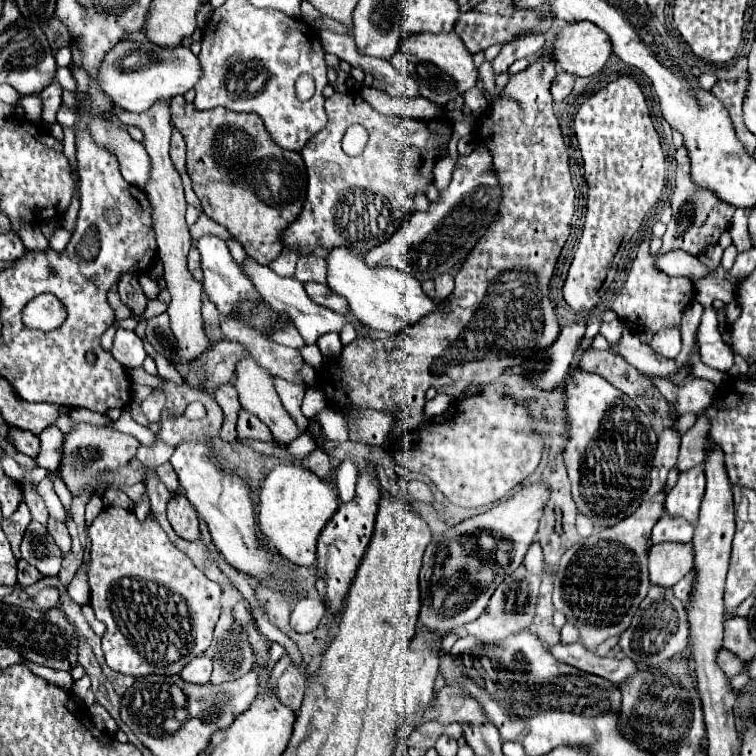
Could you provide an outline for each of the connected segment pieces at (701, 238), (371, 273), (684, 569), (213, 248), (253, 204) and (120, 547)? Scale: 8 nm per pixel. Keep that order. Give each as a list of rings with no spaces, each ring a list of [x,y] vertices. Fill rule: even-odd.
[[[685,144],[677,150],[675,158],[677,158],[677,176],[675,176],[675,192],[671,198],[673,218],[667,224],[667,232],[663,236],[663,246],[659,254],[671,250],[685,250],[693,256],[699,256],[707,246],[719,242],[719,236],[731,224],[735,206],[717,200],[717,194],[709,194],[709,190],[697,190],[697,186],[693,186],[693,180],[689,178],[689,154],[685,154]]]
[[[333,248],[327,256],[327,284],[329,288],[347,300],[349,312],[371,330],[381,330],[387,334],[399,334],[403,328],[415,326],[421,318],[435,312],[439,302],[431,300],[423,290],[419,280],[395,270],[395,268],[367,268],[363,256],[353,254],[347,248]]]
[[[655,544],[649,550],[649,578],[655,586],[673,588],[691,568],[691,544]]]
[[[201,236],[201,238],[193,240],[193,246],[201,254],[201,270],[203,270],[203,276],[207,280],[205,294],[219,308],[221,314],[233,316],[235,314],[235,306],[237,306],[239,300],[249,300],[249,298],[251,300],[259,300],[257,290],[249,282],[249,278],[241,272],[241,266],[231,258],[229,248],[227,248],[227,244],[223,240],[219,240],[217,236]]]
[[[183,96],[171,98],[169,108],[173,126],[183,134],[187,144],[187,174],[193,182],[197,198],[201,200],[203,212],[217,224],[225,226],[231,236],[241,242],[245,252],[259,264],[273,262],[283,250],[279,240],[281,230],[285,230],[301,214],[305,202],[307,174],[299,152],[279,148],[267,134],[263,120],[257,114],[241,114],[223,108],[201,112],[193,108],[191,102],[187,102]]]
[[[103,508],[99,518],[91,524],[87,582],[91,588],[89,604],[95,610],[95,616],[107,626],[101,640],[105,662],[111,670],[135,678],[147,674],[179,674],[195,656],[209,648],[215,622],[221,614],[221,586],[209,580],[151,518],[139,522],[133,512],[123,508]]]

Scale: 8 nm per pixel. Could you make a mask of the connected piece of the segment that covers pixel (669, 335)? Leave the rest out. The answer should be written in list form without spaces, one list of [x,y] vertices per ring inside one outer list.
[[[669,328],[669,330],[659,330],[653,334],[651,340],[651,348],[665,356],[665,358],[677,358],[677,354],[681,352],[681,334],[677,328]]]

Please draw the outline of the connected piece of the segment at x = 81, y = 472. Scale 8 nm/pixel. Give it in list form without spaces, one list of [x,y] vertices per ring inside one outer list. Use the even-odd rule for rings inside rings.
[[[73,422],[71,432],[65,434],[63,448],[61,448],[61,462],[59,462],[59,476],[67,484],[69,492],[79,498],[83,492],[91,490],[91,482],[97,476],[103,476],[105,470],[123,468],[137,452],[139,442],[133,436],[123,432],[105,428],[105,426],[91,426],[87,422]]]

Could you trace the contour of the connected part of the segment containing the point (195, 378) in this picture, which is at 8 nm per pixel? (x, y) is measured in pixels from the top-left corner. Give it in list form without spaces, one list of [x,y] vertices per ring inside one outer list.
[[[221,340],[209,346],[205,354],[195,358],[193,362],[187,364],[187,370],[183,372],[185,384],[189,388],[207,392],[215,396],[215,390],[227,382],[233,380],[235,364],[239,362],[239,356],[247,356],[249,352],[235,342]]]

